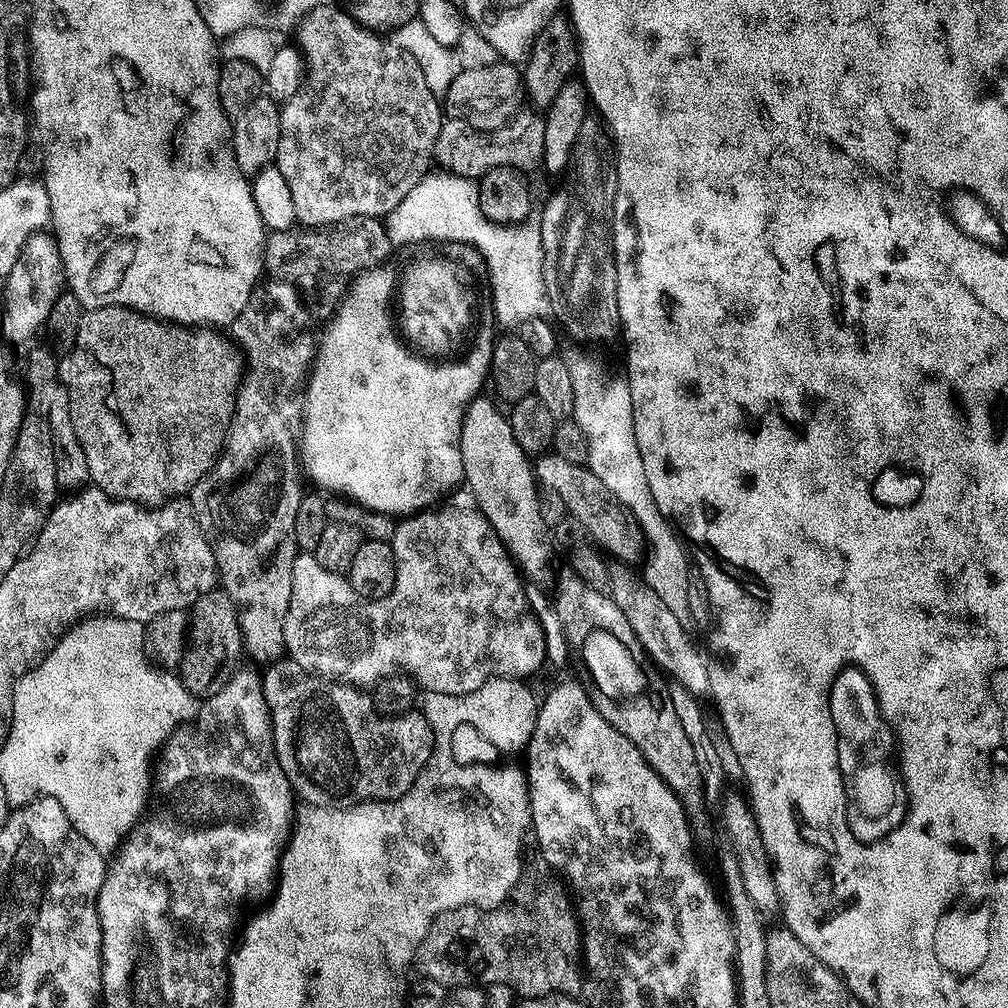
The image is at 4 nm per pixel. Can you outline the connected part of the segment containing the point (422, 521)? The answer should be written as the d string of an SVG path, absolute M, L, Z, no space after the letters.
M469 506L469 508L452 508L449 510L449 512L442 513L441 516L428 515L432 514L413 514L407 517L406 524L408 524L408 536L402 537L403 535L401 535L394 544L396 550L396 588L384 600L362 600L359 598L354 598L352 584L348 580L347 576L339 576L330 570L326 570L326 566L322 566L322 562L318 562L315 555L297 554L297 556L294 558L294 582L292 583L292 593L290 594L290 610L286 610L286 626L284 627L284 647L290 659L292 659L294 662L298 662L298 666L302 666L305 672L311 672L325 680L339 682L342 684L350 684L361 690L367 689L369 687L367 684L373 684L373 686L376 686L393 676L403 674L415 680L421 689L427 690L428 692L437 692L438 694L450 694L451 696L465 696L466 694L470 694L471 692L478 690L486 682L490 682L491 680L525 678L524 676L530 675L531 672L538 671L540 667L545 667L546 657L544 655L544 635L542 634L540 620L537 619L536 613L532 611L532 607L530 607L528 604L528 593L526 591L525 584L523 585L520 582L520 578L516 574L515 568L512 566L511 562L508 561L508 558L510 559L509 551L506 549L499 537L496 536L496 532L493 531L493 529L489 526L485 517L472 506Z

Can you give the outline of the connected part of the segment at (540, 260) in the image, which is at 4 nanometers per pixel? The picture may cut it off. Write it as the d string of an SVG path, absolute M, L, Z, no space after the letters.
M474 208L474 235L478 249L486 257L500 256L498 279L490 289L490 303L495 323L499 327L501 324L504 330L512 330L535 316L547 317L550 301L544 281L544 251L539 223L525 222L519 226L499 226L491 224L480 208Z

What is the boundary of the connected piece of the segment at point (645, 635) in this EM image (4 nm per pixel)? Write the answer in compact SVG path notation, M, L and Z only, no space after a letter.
M616 586L611 589L610 595L618 606L618 610L622 610L622 614L626 614L626 618L630 622L630 630L634 630L647 659L651 663L653 660L666 675L673 676L672 680L677 685L684 687L690 695L697 698L707 697L712 690L708 677L710 665L704 661L703 654L696 649L696 644L692 641L691 636L693 633L689 631L685 623L674 618L660 599L647 589Z

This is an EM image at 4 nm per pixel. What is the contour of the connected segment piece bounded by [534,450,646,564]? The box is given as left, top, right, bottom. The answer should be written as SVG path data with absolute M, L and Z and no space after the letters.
M554 450L535 457L534 471L539 487L545 492L554 491L558 494L566 502L568 515L578 518L578 522L586 526L589 541L603 549L613 561L616 559L624 564L632 564L645 555L644 532L634 517L614 498L614 494L602 486L602 478L598 478L598 474L594 474L585 465L566 462L566 458Z

